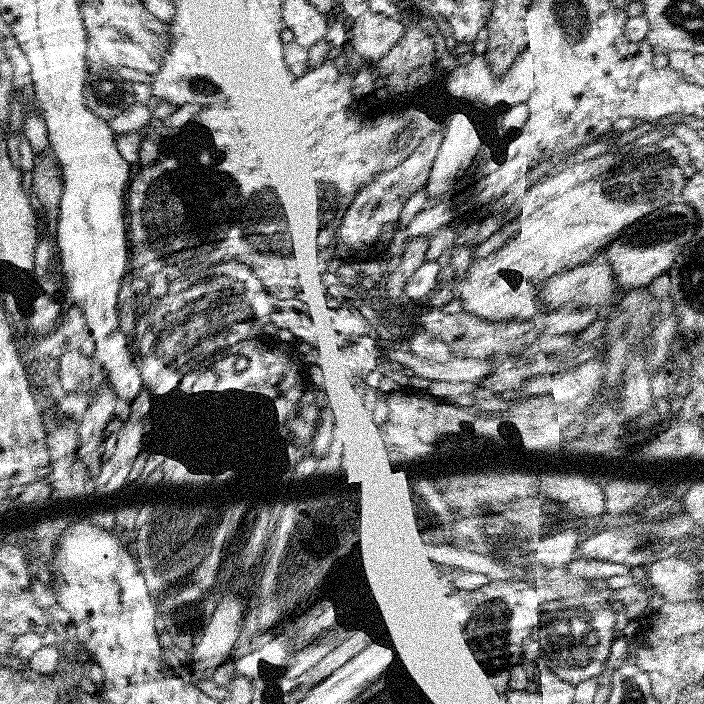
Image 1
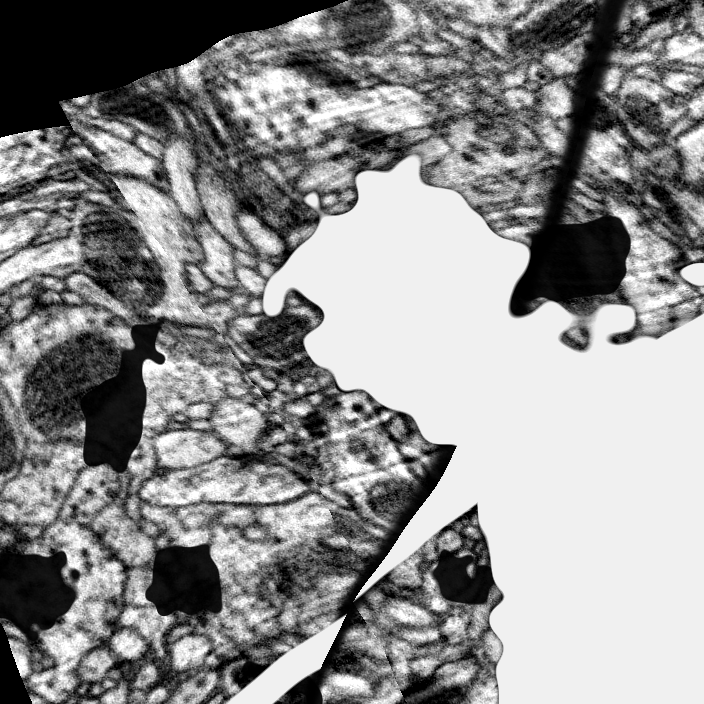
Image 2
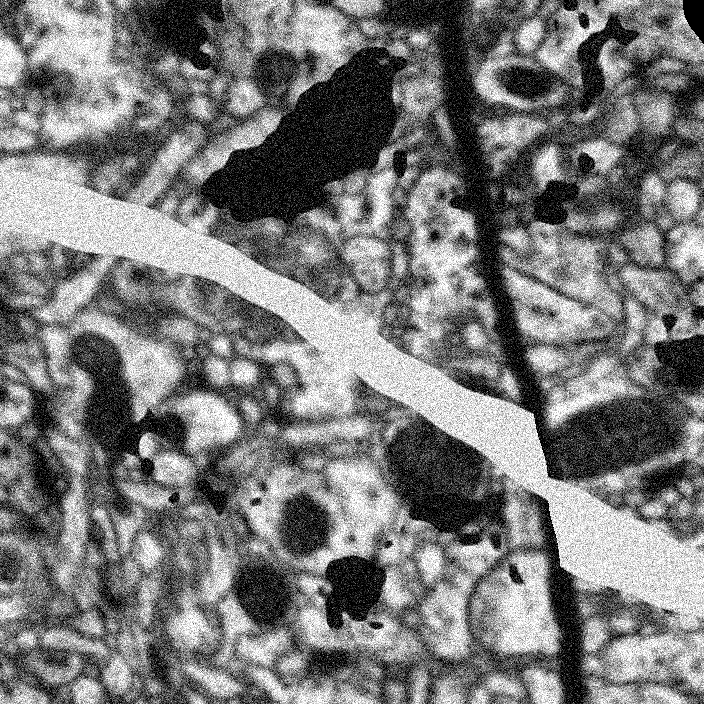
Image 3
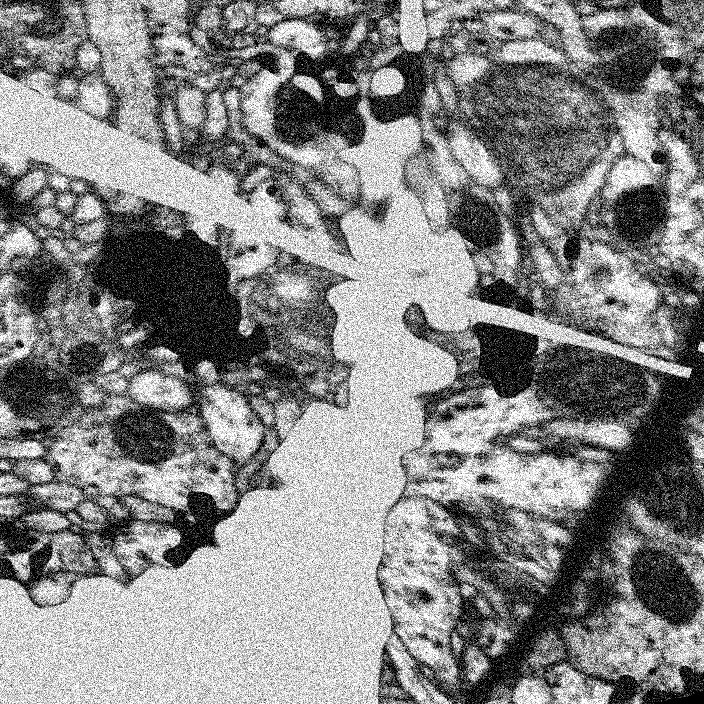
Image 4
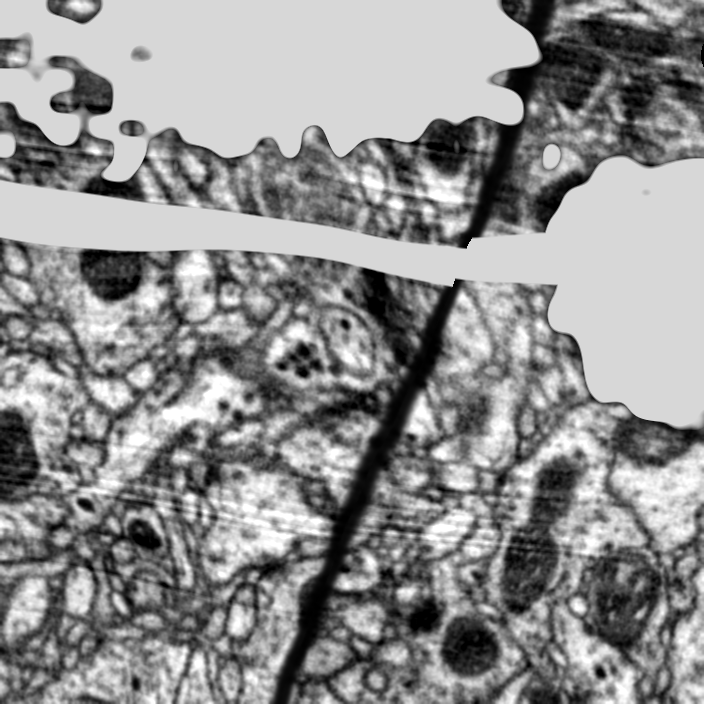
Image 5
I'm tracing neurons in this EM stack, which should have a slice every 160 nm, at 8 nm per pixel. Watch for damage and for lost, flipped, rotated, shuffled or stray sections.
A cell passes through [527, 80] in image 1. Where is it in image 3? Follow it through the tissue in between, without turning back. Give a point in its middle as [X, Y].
[605, 434]

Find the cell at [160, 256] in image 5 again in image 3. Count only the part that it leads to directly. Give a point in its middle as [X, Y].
[243, 99]

